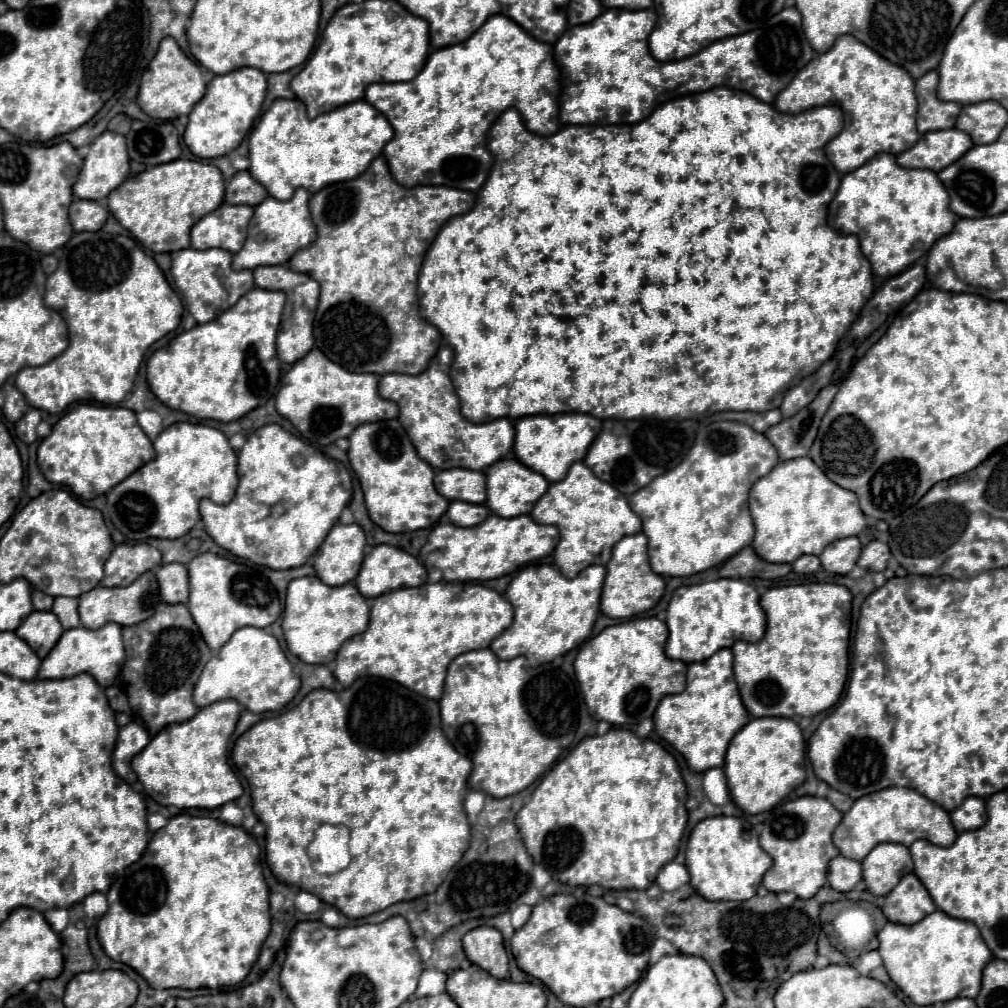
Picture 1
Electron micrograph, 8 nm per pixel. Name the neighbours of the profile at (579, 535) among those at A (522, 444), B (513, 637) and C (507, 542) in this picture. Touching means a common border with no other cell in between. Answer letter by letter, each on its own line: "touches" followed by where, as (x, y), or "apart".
A: touches (566, 472)
B: touches (578, 572)
C: touches (550, 525)

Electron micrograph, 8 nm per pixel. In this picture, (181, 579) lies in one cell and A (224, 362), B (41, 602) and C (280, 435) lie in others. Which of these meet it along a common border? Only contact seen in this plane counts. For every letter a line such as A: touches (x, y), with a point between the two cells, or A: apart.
A: apart
B: apart
C: apart

